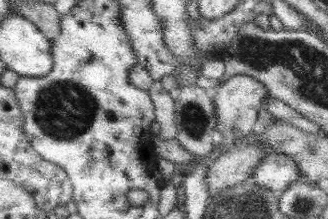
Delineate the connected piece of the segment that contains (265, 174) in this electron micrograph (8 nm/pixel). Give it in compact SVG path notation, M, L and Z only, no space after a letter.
M270 152L260 161L251 179L260 186L284 192L296 181L305 180L305 176L296 160L286 154Z

